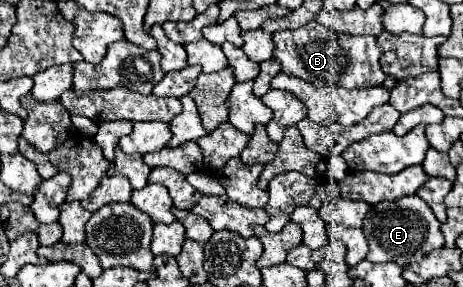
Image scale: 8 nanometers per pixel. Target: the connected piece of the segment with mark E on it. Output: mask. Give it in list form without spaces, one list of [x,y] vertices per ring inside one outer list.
[[[416,194],[402,196],[400,200],[392,200],[392,202],[384,200],[372,206],[364,218],[362,230],[370,244],[370,252],[366,256],[368,262],[396,262],[400,268],[406,268],[414,262],[420,262],[424,254],[444,248],[440,222],[436,220],[428,204],[420,200]]]

